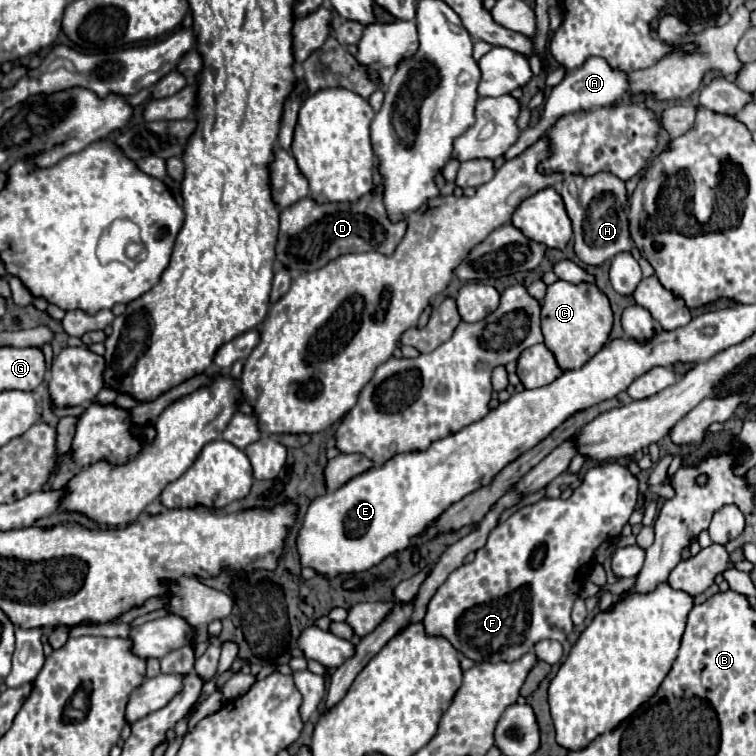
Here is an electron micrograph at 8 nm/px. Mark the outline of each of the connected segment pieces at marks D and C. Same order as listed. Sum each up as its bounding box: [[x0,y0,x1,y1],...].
[[277,184,407,278],[541,280,613,370]]

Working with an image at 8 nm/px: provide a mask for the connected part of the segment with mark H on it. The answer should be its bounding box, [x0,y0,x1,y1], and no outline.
[561,172,633,266]

